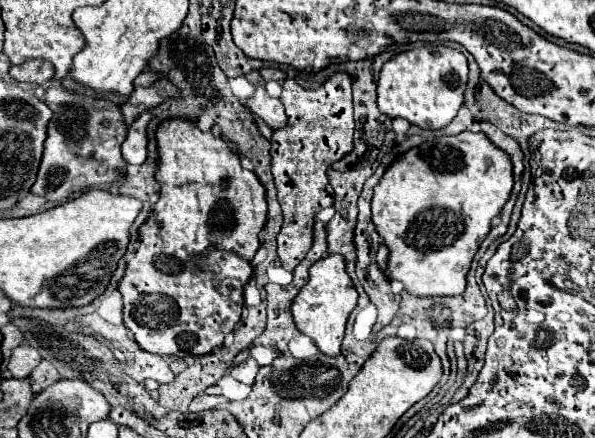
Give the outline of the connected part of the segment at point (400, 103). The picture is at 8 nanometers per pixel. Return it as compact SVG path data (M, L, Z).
M418 47L388 59L378 79L378 109L396 119L408 119L422 129L442 129L458 113L464 103L468 83L466 55L452 47Z

